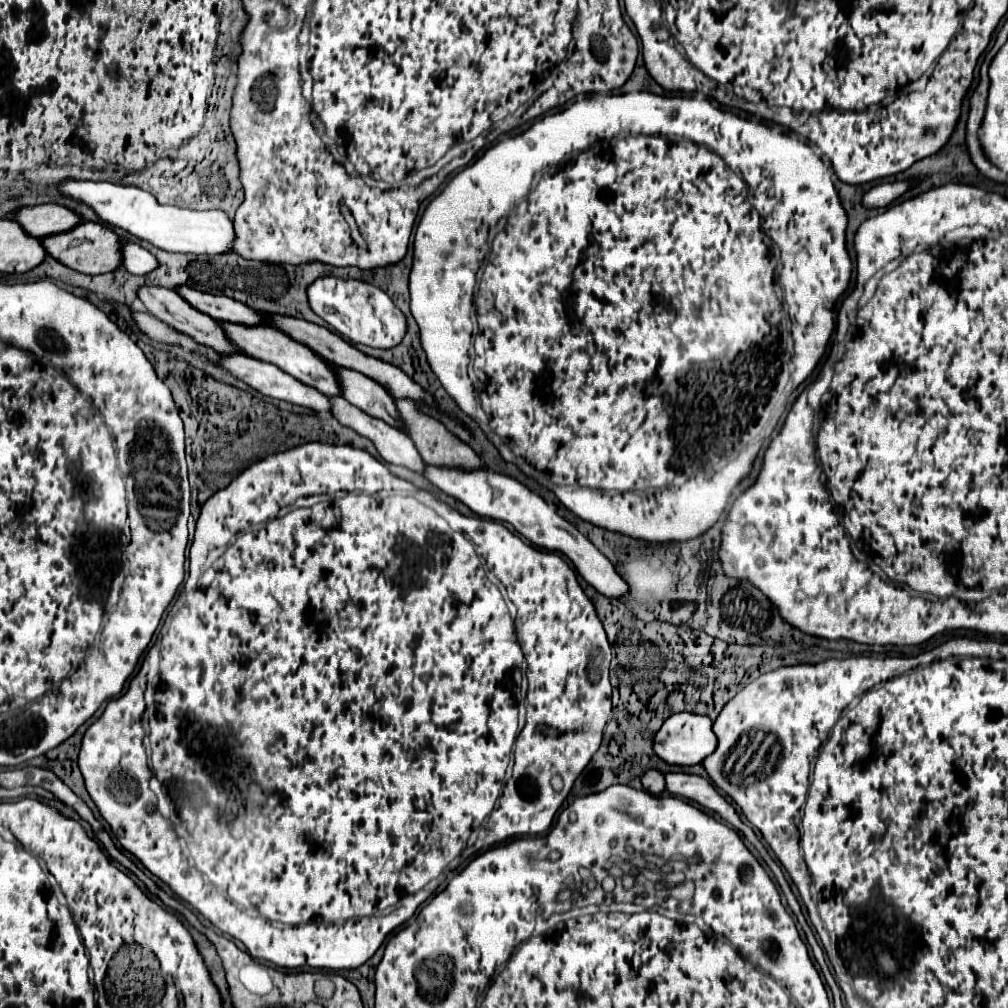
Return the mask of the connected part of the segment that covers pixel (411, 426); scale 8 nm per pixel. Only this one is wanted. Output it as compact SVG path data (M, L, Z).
M394 398L394 406L400 414L400 422L404 422L404 434L408 434L408 438L412 438L416 450L420 452L420 456L424 458L426 464L434 464L434 466L464 466L464 468L480 468L484 466L482 460L474 454L474 450L464 444L460 438L456 438L452 432L446 430L446 426L432 418L430 414L424 414L416 402L412 402L410 398Z

